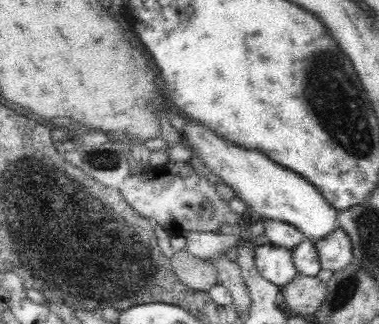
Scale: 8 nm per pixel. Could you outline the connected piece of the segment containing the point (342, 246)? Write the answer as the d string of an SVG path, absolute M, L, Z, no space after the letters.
M335 228L323 240L314 241L320 270L337 274L353 261L349 237L340 228Z

